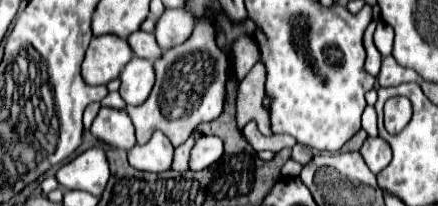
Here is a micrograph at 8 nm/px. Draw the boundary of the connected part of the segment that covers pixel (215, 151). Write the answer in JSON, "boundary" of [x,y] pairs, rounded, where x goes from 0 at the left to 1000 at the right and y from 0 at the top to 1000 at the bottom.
{"boundary":[[[454,665],[432,752],[432,820],[459,830],[486,801],[509,752],[509,704],[500,665]]]}

